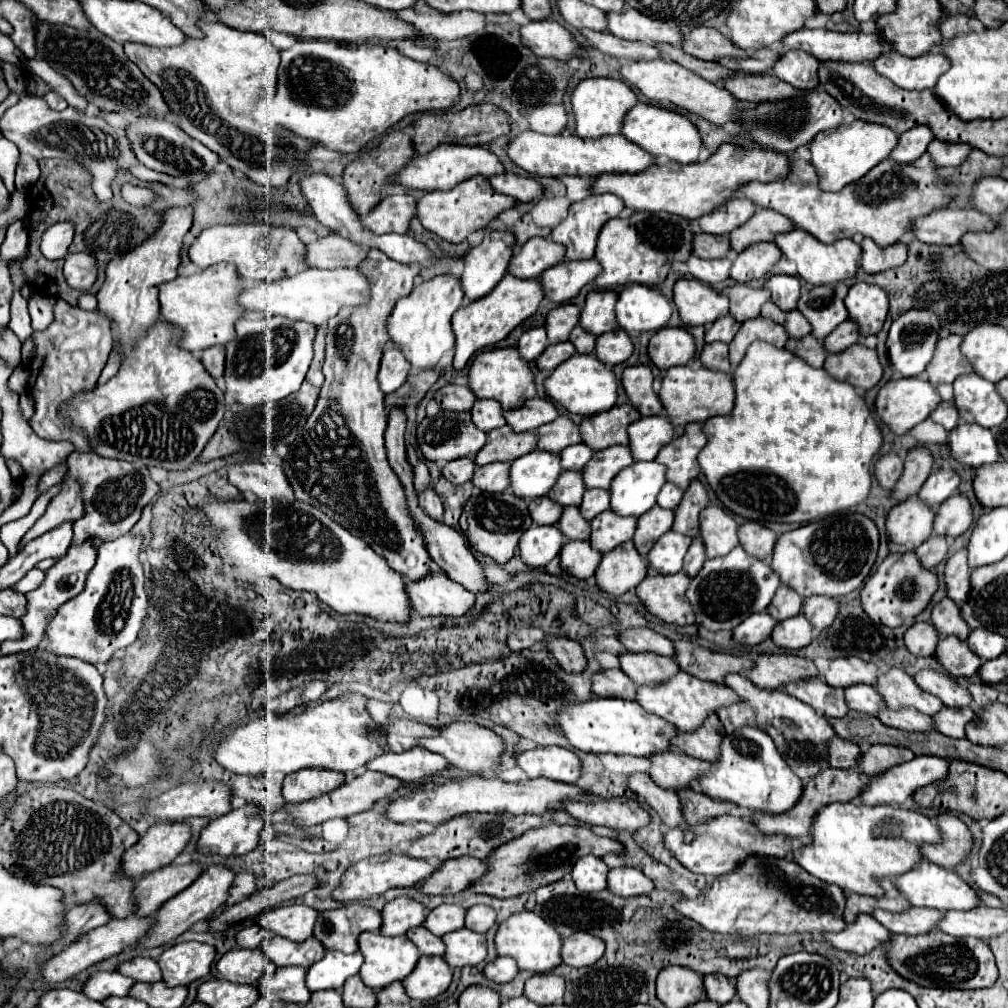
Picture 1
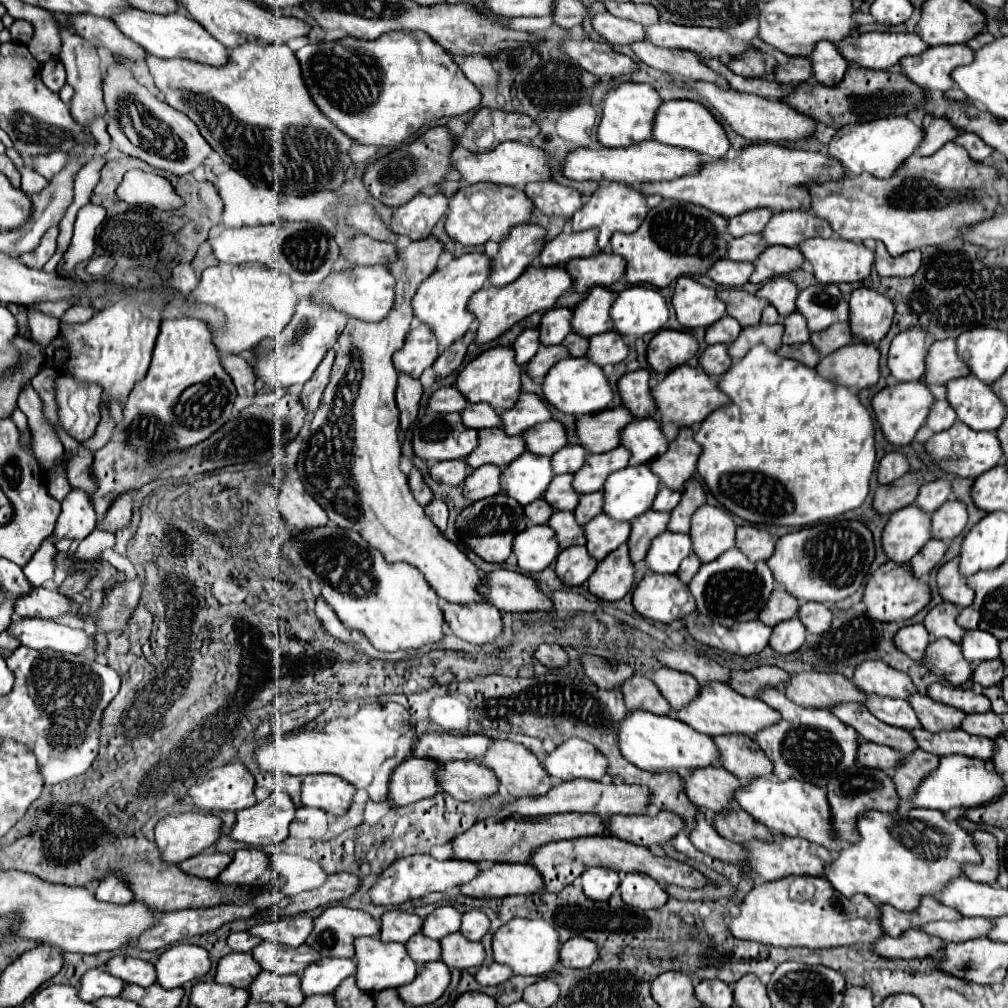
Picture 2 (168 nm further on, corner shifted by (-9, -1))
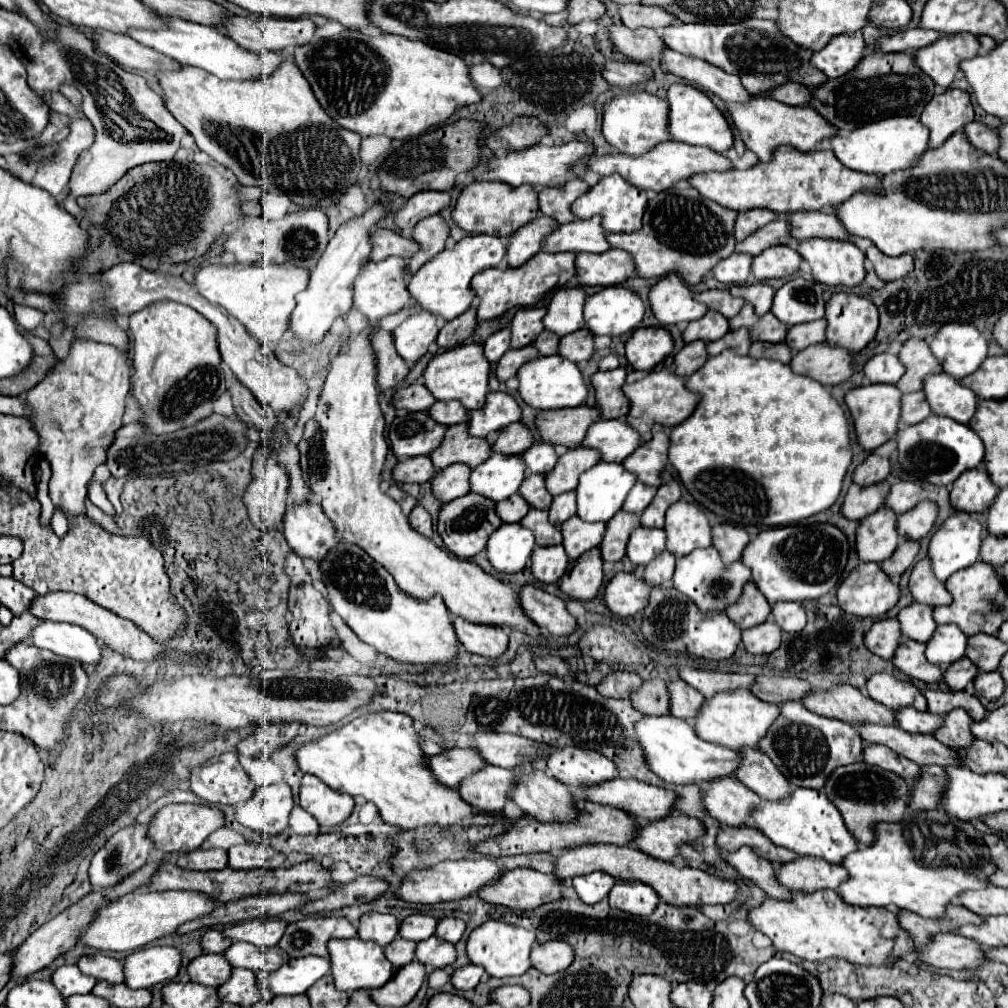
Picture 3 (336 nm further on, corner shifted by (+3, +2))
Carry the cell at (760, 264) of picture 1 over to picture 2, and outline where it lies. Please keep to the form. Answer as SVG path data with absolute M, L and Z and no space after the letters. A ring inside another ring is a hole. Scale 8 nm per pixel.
M769 246L759 260L755 260L755 272L751 276L751 282L759 284L765 280L771 280L775 276L785 276L803 264L803 254L799 248L789 246Z

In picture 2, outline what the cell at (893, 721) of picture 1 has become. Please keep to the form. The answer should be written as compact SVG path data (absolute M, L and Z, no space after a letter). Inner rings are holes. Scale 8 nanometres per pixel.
M925 728L911 730L915 736L919 748L935 754L935 756L949 756L949 754L961 754L969 758L979 758L979 760L993 760L993 754L997 750L995 740L983 738L983 736L973 736L963 730L947 730L939 734L931 734Z

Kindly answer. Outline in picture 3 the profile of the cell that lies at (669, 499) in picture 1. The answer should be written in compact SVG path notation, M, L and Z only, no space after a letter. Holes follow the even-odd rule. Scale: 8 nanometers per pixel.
M637 481L635 487L627 495L627 501L625 501L623 509L631 511L631 513L643 513L649 507L651 499L655 497L655 491L657 491L655 487L647 487L647 485Z

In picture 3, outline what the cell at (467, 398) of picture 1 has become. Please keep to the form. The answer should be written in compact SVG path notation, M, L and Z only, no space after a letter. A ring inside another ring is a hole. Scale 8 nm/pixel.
M421 383L397 389L397 393L393 395L395 409L407 409L407 411L427 411L435 401L437 399L431 395L431 391L427 391L427 387Z

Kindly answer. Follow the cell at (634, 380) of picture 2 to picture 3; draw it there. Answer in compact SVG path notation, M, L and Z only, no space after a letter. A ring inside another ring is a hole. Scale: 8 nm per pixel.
M617 367L613 371L597 371L591 377L603 419L621 419L629 413L629 399L623 393L625 377L625 367Z

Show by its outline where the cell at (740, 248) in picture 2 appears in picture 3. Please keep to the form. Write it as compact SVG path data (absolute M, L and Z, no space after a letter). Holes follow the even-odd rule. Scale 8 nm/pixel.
M777 217L773 223L755 231L751 237L747 237L743 241L737 241L735 251L737 253L759 255L763 249L773 247L773 245L785 245L787 241L789 241L789 225L783 217Z

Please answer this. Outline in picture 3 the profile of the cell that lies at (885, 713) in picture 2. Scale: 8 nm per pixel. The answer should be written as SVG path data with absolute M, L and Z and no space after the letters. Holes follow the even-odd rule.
M901 707L899 711L895 711L895 721L901 729L909 731L909 733L933 733L935 727L939 729L943 719L941 715L929 713L929 711L917 711L913 707Z

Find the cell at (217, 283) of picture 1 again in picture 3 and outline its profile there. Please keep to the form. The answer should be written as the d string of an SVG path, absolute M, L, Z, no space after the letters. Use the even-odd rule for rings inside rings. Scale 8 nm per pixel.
M205 265L195 273L197 291L235 315L259 343L275 343L287 331L295 295L307 287L309 271L293 265Z

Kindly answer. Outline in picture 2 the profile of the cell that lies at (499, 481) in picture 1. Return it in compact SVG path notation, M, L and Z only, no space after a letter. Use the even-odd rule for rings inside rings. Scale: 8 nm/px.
M481 466L471 470L463 482L463 496L471 502L495 496L499 492L499 474L501 468L497 466Z

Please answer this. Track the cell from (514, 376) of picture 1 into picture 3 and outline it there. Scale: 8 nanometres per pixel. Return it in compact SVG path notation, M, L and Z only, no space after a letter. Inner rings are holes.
M461 345L461 347L453 347L433 357L423 373L423 379L425 379L427 389L435 395L435 399L439 401L457 399L465 405L465 409L473 411L473 409L483 407L483 403L487 401L489 373L491 373L491 363L485 359L483 347L481 345Z

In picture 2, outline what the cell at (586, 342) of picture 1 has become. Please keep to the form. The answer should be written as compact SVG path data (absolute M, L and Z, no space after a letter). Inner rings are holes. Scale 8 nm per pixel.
M571 332L571 334L567 334L567 338L563 340L563 346L569 350L571 356L577 358L577 356L585 356L585 354L587 354L589 340L583 338L583 336L579 336L579 334L575 334L575 332Z

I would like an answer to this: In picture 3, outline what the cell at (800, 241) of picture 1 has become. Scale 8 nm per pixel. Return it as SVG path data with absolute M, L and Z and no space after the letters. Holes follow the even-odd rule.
M803 239L797 253L811 265L813 279L819 283L855 287L865 277L865 253L851 241Z

